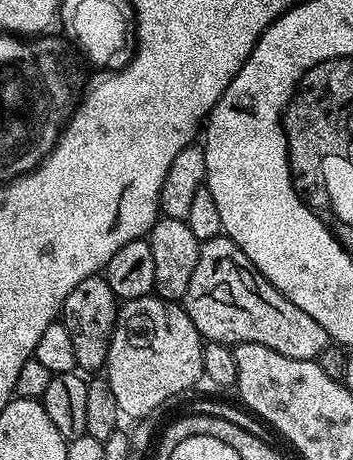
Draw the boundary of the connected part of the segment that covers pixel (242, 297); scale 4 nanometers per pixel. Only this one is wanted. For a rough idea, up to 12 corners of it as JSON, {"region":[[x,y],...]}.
{"region":[[227,236],[201,241],[182,305],[200,337],[316,360],[326,328]]}

